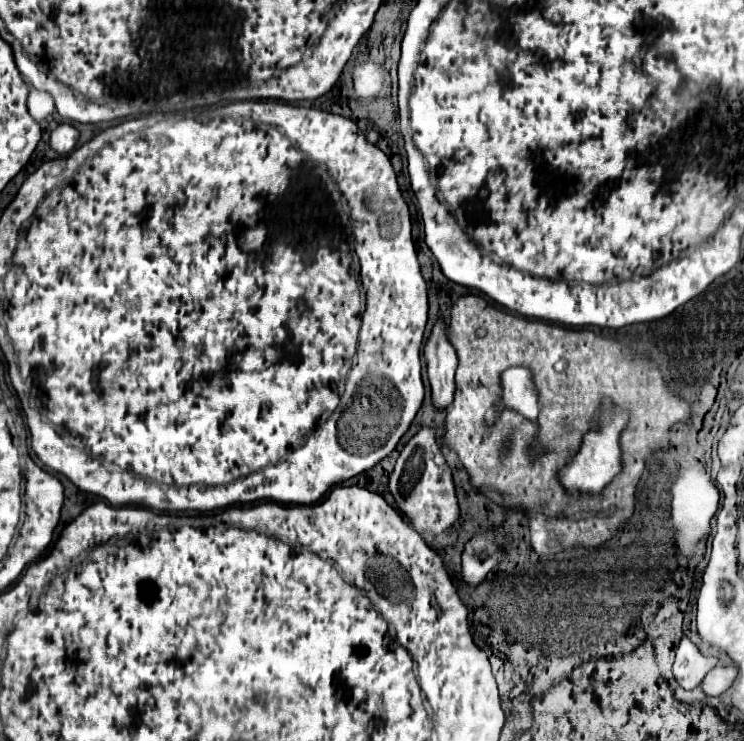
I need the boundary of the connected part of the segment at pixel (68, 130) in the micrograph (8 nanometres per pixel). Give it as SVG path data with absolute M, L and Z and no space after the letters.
M65 122L65 124L59 124L57 128L51 130L49 146L57 154L71 154L77 148L77 140L79 140L79 132L71 124Z

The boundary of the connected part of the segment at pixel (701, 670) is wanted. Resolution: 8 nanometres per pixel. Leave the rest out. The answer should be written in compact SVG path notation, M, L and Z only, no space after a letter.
M683 638L677 648L673 674L675 674L675 680L685 690L693 690L699 686L699 682L705 678L705 674L711 668L715 668L715 664L717 664L715 656L703 656L701 650L689 638Z

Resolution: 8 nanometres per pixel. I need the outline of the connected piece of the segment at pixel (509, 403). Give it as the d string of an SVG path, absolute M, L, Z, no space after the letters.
M509 368L503 372L503 408L513 408L529 420L537 420L539 400L531 380L531 370Z

